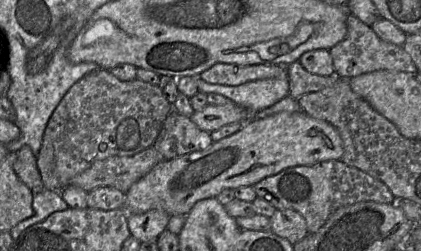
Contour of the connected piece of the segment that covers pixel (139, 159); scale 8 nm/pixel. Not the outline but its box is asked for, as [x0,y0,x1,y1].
[70,147,165,194]

